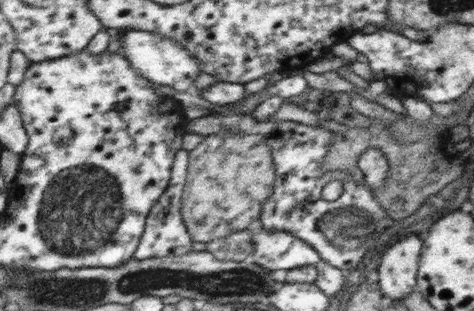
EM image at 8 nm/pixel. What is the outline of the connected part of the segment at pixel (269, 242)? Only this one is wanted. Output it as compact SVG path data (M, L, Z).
M255 226L252 241L254 253L250 255L249 261L267 271L302 268L321 261L313 246L288 232L270 231Z

